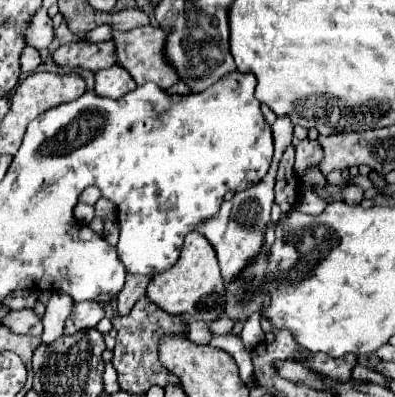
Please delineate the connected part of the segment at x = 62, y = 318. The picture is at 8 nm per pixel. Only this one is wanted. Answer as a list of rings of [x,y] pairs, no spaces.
[[[55,291],[47,303],[47,311],[43,315],[43,325],[45,331],[41,335],[43,343],[53,343],[59,335],[63,335],[63,327],[65,321],[69,319],[69,315],[73,313],[75,301],[71,295],[63,293],[63,291]]]

